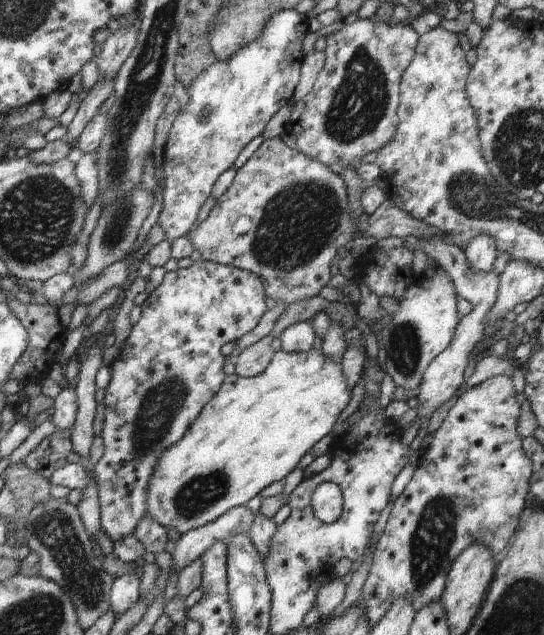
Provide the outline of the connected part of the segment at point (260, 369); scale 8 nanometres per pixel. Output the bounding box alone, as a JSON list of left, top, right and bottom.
[235,334,275,377]

